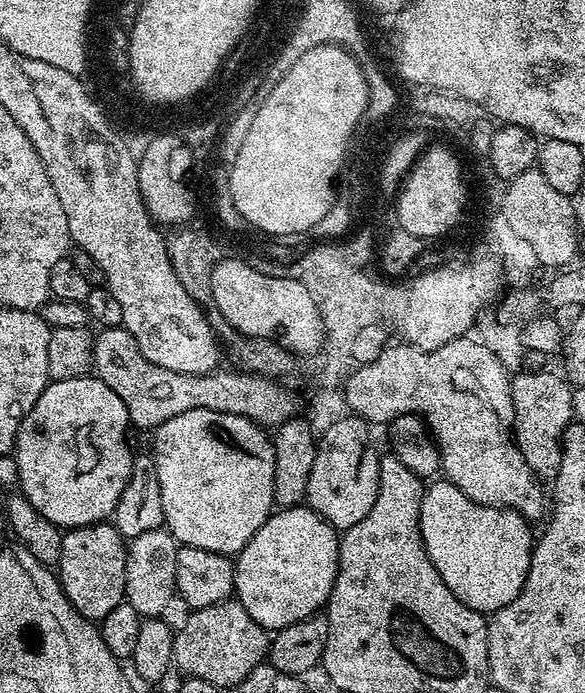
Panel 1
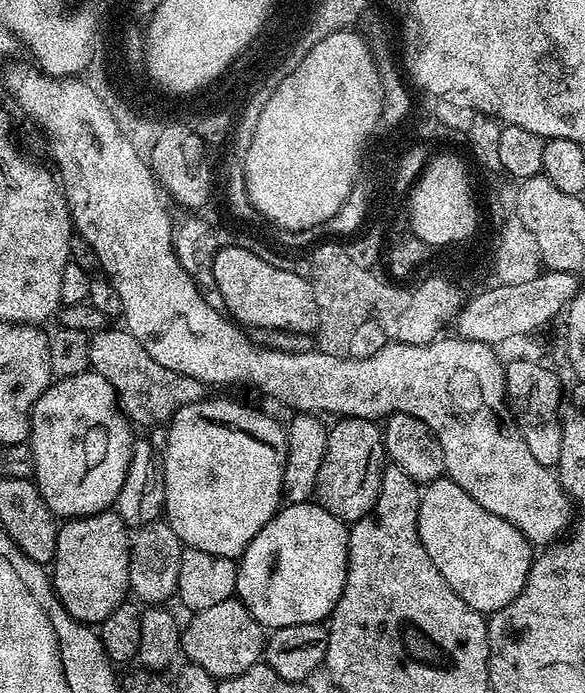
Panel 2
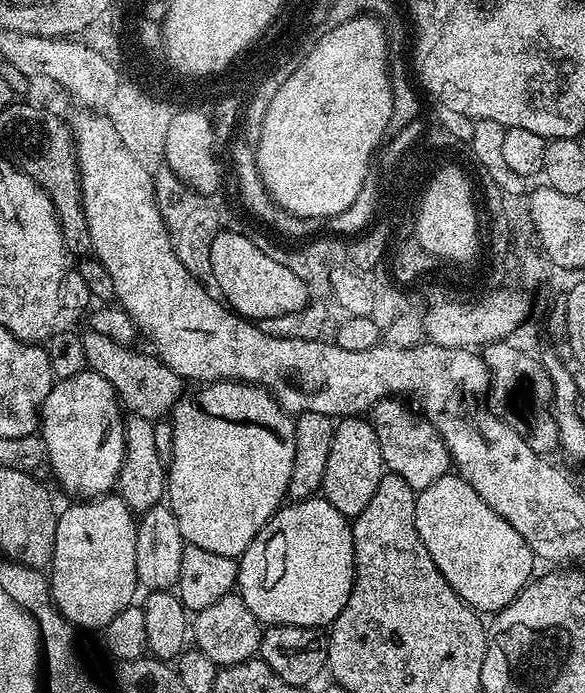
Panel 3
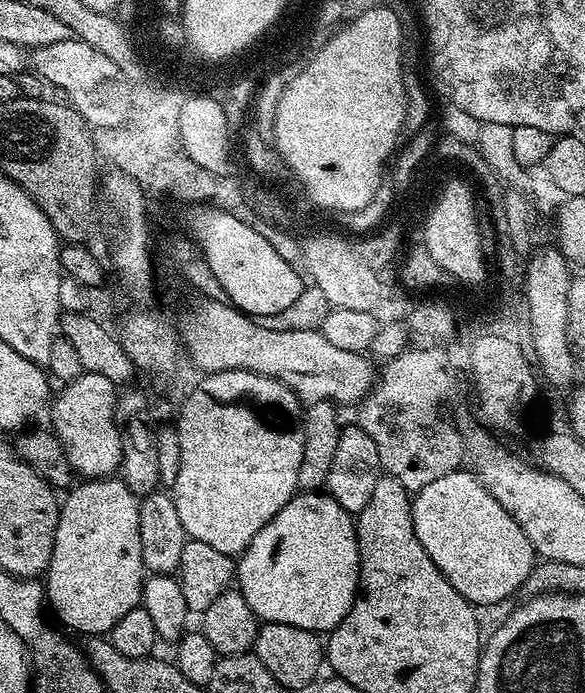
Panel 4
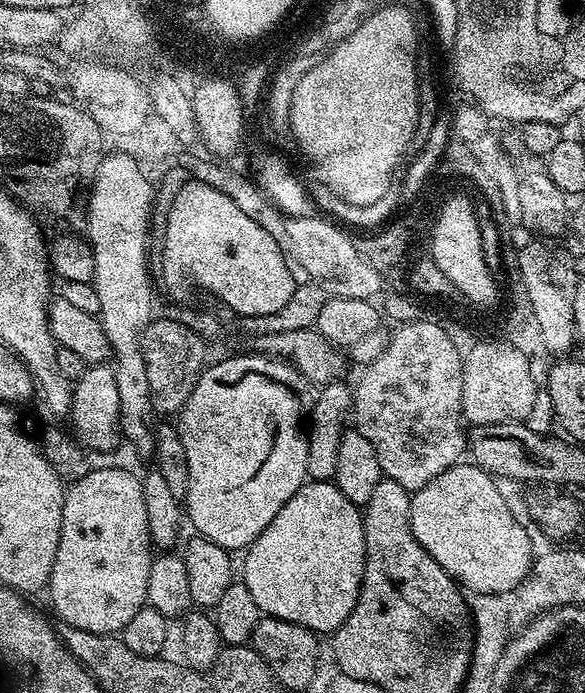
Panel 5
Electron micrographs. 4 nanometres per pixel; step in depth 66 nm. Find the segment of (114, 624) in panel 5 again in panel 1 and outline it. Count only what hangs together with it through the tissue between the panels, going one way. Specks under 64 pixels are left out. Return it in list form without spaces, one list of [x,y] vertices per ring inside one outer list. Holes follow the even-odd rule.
[[[111,522],[69,528],[63,533],[58,575],[66,598],[70,598],[78,614],[99,622],[114,606],[125,603],[127,553],[124,537]]]

